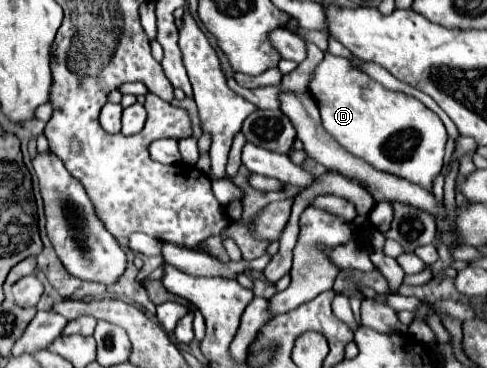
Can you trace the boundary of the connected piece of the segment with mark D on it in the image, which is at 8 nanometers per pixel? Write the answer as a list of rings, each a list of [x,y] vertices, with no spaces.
[[[325,54],[325,60],[317,66],[313,80],[309,84],[309,92],[313,94],[313,98],[319,106],[323,128],[345,150],[363,158],[377,170],[401,176],[413,184],[419,184],[419,186],[431,190],[433,178],[443,168],[443,156],[445,156],[445,144],[447,144],[447,130],[435,112],[431,112],[425,104],[421,104],[413,96],[407,96],[401,92],[391,92],[391,90],[383,88],[379,82],[371,80],[365,72],[351,68],[347,58],[333,56],[333,54]]]

